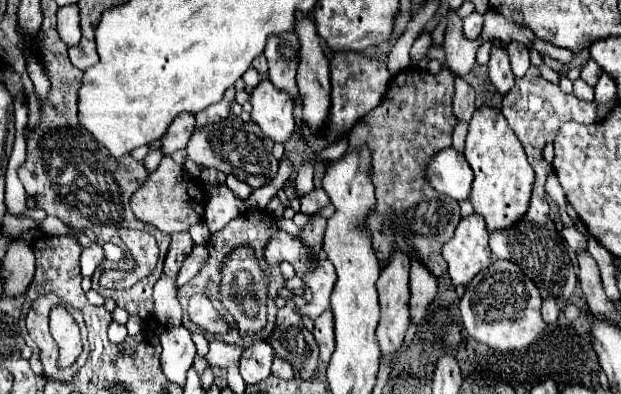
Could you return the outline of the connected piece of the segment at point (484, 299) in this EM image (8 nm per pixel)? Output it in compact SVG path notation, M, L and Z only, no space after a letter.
M494 260L466 286L466 292L460 300L460 312L464 328L474 340L490 348L524 350L546 328L546 322L540 314L540 304L542 298L536 284L514 262Z

